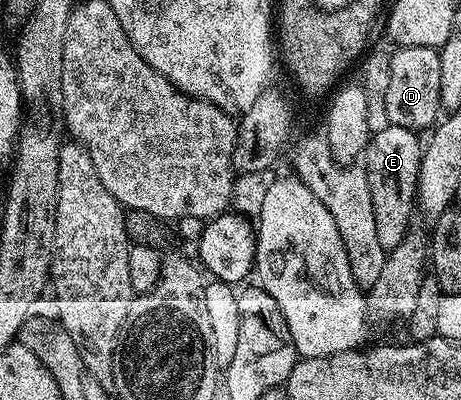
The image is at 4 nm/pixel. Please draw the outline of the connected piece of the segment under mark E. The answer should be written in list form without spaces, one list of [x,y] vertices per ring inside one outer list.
[[[389,124],[384,130],[371,135],[364,153],[368,186],[372,190],[372,210],[376,210],[376,235],[387,253],[404,242],[404,234],[412,226],[410,215],[414,210],[416,212],[418,175],[424,151],[423,141],[418,141],[418,136],[419,133],[413,128]]]

